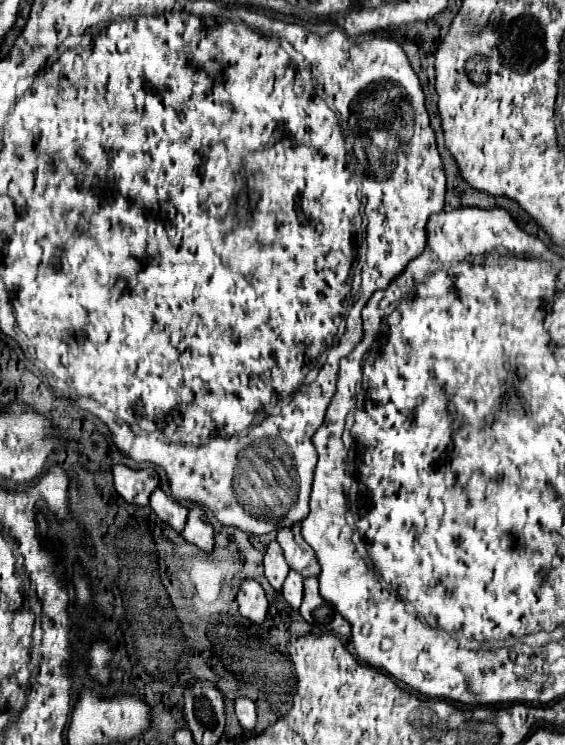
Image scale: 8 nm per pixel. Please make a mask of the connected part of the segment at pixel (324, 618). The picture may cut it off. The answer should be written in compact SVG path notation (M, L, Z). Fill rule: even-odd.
M315 577L305 579L305 597L299 613L319 633L333 633L341 637L351 635L351 625L347 625L347 619L343 619L335 607L321 599Z

